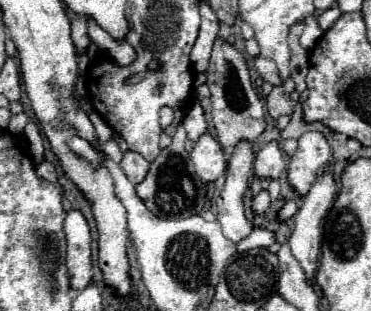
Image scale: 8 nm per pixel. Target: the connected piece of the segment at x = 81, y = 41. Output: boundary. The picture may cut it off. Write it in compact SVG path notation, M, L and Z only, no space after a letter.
M84 19L72 21L72 39L74 39L78 53L86 53L88 45L90 45L90 37L88 37L88 25Z

